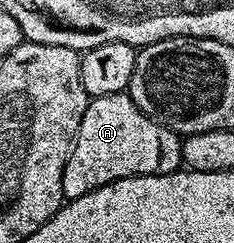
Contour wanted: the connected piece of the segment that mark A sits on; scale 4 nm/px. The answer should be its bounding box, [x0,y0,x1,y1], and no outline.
[63,93,182,200]

